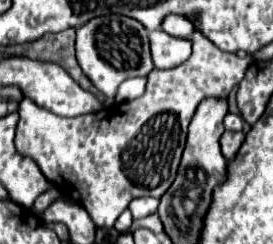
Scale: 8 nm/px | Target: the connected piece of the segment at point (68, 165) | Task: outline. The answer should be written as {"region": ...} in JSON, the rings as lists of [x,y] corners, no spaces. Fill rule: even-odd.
{"region":[[[194,30],[192,34],[192,56],[174,70],[152,70],[148,76],[148,86],[144,96],[110,106],[110,112],[94,112],[76,118],[58,116],[46,108],[36,106],[30,98],[24,98],[18,104],[18,124],[16,124],[16,150],[22,156],[30,156],[48,182],[58,188],[60,194],[84,206],[92,222],[98,228],[114,228],[116,218],[128,208],[134,198],[152,196],[162,198],[176,178],[176,170],[184,152],[188,124],[204,98],[228,98],[230,90],[244,78],[246,68],[252,62],[250,58],[238,58],[236,54],[222,52]]]}

